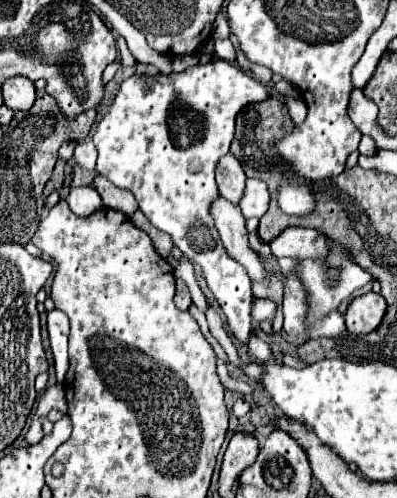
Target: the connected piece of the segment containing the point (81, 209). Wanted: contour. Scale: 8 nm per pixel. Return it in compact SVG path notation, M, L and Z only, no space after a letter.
M79 186L73 188L67 196L67 204L69 208L77 214L77 216L89 216L91 212L95 212L97 208L103 206L101 196L95 192L95 188L91 186Z

